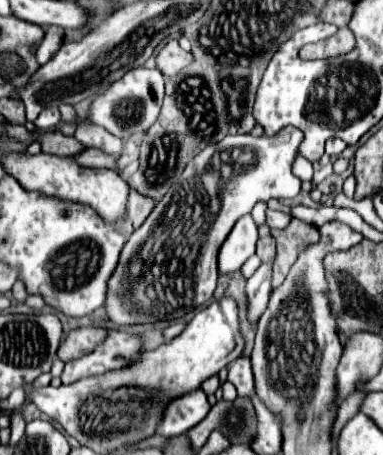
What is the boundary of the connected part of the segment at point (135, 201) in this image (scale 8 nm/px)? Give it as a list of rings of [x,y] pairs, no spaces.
[[[130,189],[128,215],[126,215],[126,219],[124,219],[124,221],[120,221],[120,223],[118,223],[118,231],[120,231],[122,235],[126,235],[126,237],[128,237],[134,229],[138,229],[138,227],[144,223],[144,219],[150,215],[152,207],[154,207],[154,201],[152,201],[152,199],[142,197],[140,193],[136,193],[136,191],[132,191],[132,189]]]

